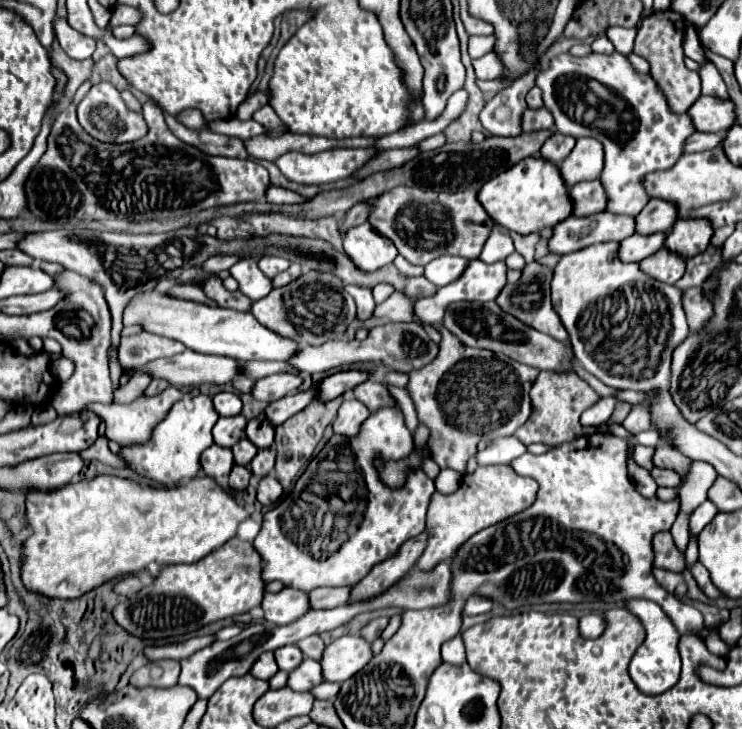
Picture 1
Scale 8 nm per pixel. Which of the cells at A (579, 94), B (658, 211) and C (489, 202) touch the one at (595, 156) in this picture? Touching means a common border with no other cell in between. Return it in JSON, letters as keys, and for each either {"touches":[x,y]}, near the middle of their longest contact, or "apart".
{"A":{"touches":[602,148]},"B":"apart","C":{"touches":[562,179]}}

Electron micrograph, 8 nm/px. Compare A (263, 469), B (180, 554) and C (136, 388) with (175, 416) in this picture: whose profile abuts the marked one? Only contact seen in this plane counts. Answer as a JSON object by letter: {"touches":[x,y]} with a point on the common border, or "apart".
{"A":"apart","B":{"touches":[177,484]},"C":"apart"}

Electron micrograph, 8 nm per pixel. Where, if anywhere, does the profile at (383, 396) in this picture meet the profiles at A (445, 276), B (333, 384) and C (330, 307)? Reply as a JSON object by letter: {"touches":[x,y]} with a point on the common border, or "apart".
{"A":"apart","B":{"touches":[357,385]},"C":"apart"}

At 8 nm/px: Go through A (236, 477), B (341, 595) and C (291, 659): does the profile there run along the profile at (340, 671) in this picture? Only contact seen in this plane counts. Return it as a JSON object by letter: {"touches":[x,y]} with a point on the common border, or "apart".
{"A":"apart","B":"apart","C":"apart"}

